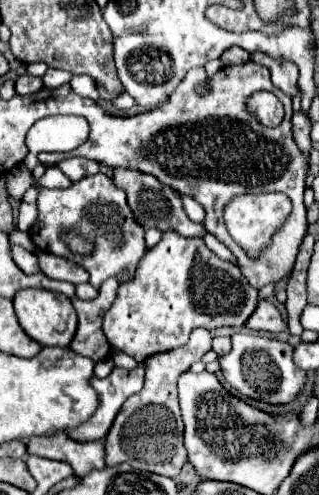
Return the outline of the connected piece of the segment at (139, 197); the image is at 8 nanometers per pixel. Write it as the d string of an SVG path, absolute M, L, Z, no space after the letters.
M115 168L113 170L113 182L115 186L119 186L121 190L127 192L127 200L129 200L129 206L137 218L137 222L141 222L141 226L145 228L161 228L163 232L165 230L175 230L179 232L181 236L203 236L205 228L203 224L195 224L187 218L187 214L183 212L183 204L179 200L179 194L175 190L171 190L169 186L161 184L155 176L151 174L143 174L139 170L131 170L131 168Z

